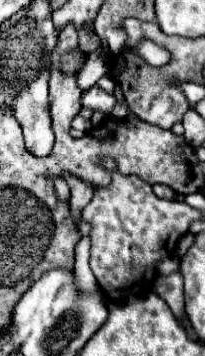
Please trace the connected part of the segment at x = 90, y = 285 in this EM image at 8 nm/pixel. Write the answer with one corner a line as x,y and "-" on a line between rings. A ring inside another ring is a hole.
88,236
82,238
76,246
76,266
74,266
74,276
76,276
76,286
82,290
82,294
92,294
98,290
96,278
92,278
92,270
88,266
88,256
90,256
90,246
88,246

